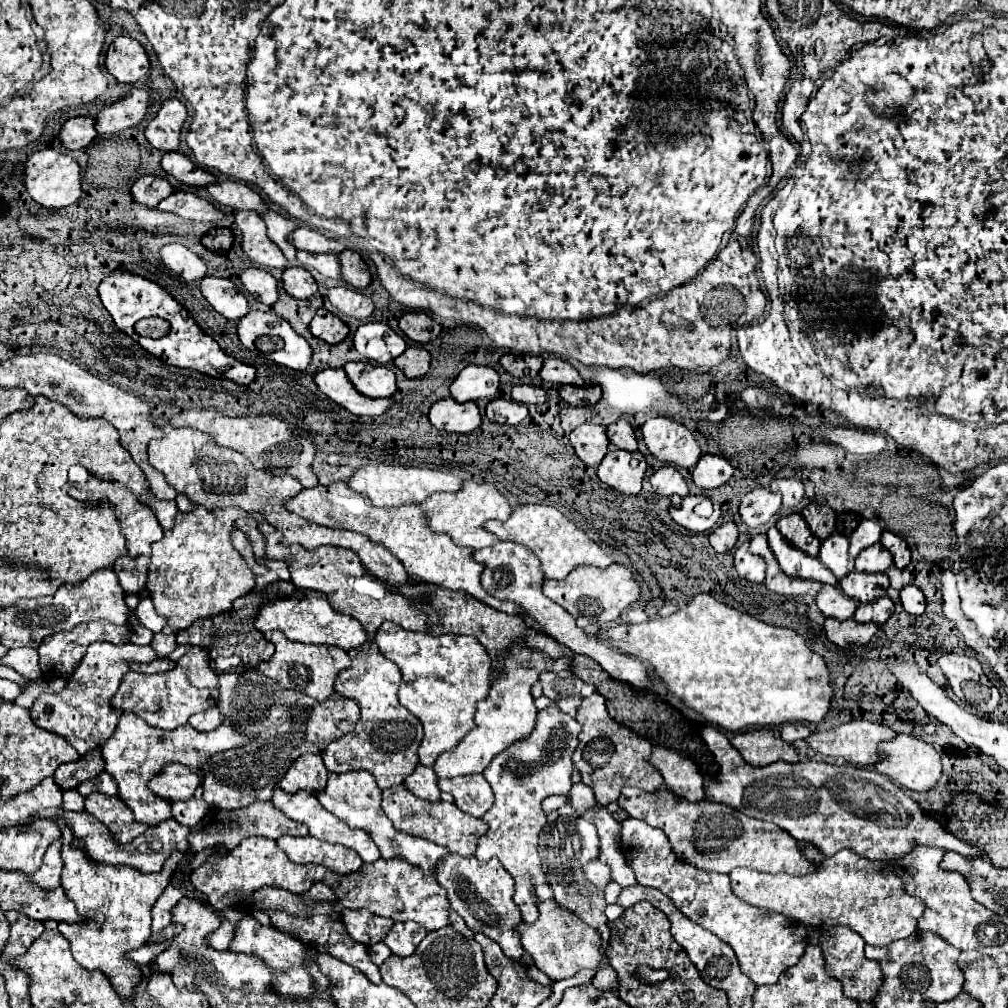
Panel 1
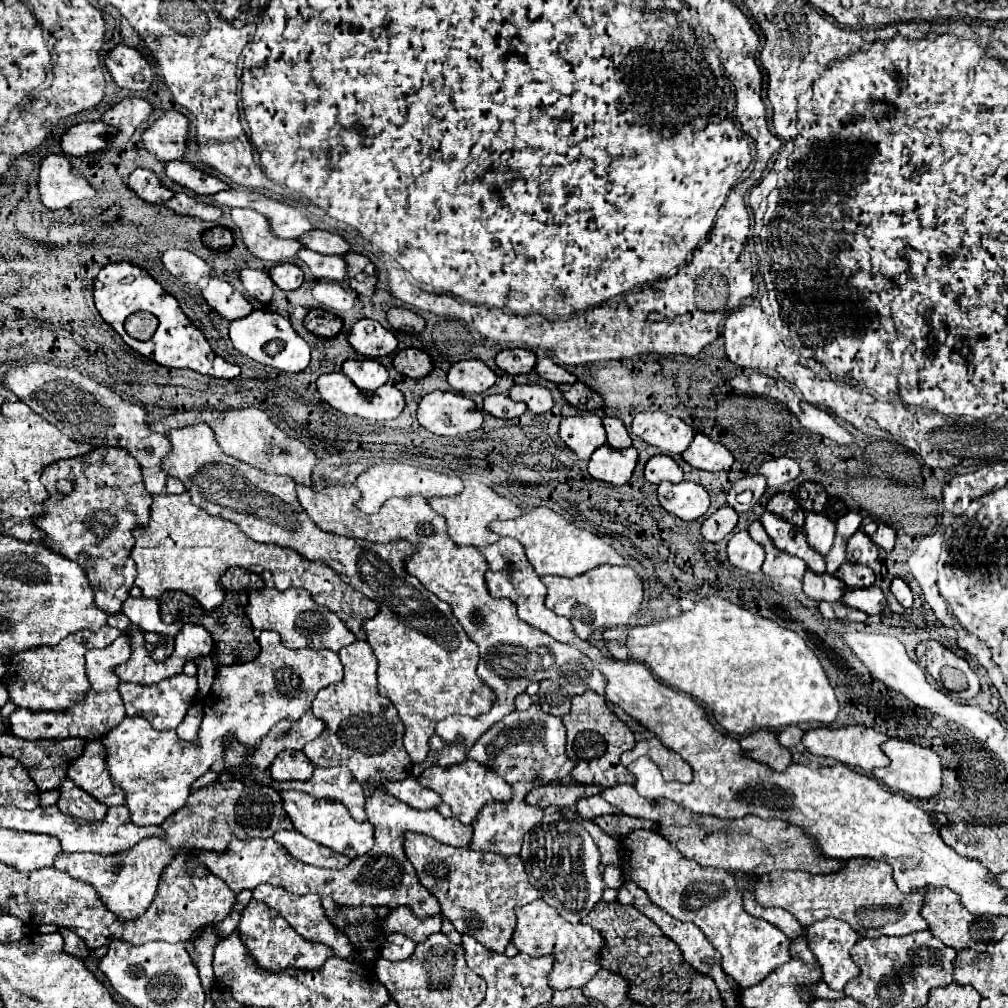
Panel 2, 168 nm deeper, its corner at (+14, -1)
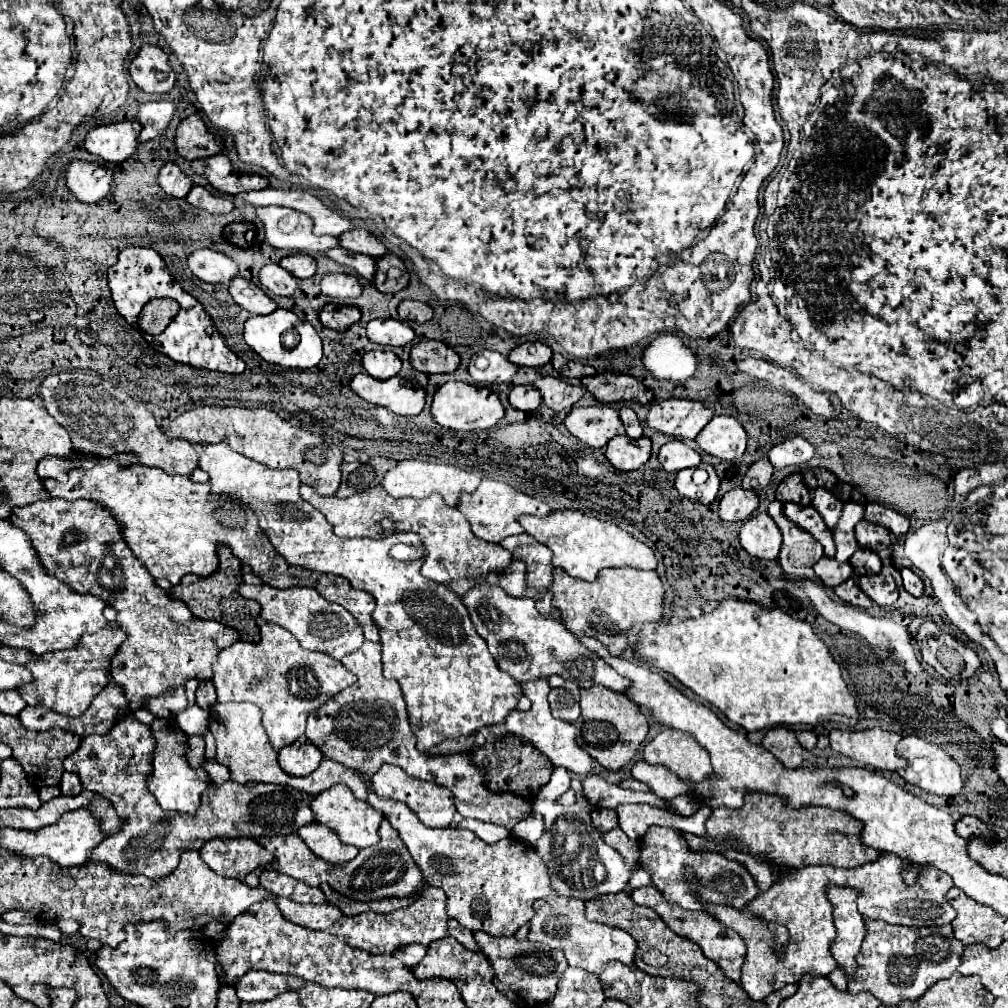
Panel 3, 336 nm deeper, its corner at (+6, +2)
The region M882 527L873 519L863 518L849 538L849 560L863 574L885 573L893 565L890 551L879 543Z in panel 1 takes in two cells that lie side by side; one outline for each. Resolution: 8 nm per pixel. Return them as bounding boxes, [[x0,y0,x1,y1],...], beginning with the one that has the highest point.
[[849,518,882,564],[853,542,893,574]]

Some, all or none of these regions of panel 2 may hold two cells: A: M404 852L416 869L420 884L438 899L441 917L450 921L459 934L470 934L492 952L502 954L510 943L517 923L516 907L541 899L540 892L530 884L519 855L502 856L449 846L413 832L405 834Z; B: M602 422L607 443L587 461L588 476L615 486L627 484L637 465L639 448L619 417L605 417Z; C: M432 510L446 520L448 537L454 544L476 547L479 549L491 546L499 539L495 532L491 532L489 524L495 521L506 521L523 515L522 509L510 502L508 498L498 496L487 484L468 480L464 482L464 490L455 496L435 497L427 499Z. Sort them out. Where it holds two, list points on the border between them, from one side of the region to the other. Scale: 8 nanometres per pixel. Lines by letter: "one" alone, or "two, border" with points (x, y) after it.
A: one
B: two, border (606, 443), (616, 449), (634, 445)
C: one

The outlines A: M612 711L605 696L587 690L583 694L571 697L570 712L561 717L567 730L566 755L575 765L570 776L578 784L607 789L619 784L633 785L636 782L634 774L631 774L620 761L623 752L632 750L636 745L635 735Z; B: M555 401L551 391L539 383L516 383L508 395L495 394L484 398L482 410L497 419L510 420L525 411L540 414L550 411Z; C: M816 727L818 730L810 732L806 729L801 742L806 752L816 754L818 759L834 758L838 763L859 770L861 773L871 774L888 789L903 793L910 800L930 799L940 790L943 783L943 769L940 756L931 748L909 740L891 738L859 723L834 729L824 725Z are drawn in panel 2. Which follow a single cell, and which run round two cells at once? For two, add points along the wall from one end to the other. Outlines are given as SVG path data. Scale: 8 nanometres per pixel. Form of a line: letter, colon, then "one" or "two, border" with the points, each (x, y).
A: one
B: two, border (506, 395), (514, 400), (521, 401), (527, 410)
C: two, border (889, 738), (880, 745), (889, 761), (883, 767), (876, 766), (870, 773)

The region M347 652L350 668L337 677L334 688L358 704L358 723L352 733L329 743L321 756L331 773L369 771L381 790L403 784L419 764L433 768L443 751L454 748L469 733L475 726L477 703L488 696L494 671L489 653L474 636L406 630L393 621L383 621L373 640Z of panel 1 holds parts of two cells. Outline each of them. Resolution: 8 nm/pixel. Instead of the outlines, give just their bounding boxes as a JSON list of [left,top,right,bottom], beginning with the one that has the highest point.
[[373,621,492,768],[321,639,423,790]]

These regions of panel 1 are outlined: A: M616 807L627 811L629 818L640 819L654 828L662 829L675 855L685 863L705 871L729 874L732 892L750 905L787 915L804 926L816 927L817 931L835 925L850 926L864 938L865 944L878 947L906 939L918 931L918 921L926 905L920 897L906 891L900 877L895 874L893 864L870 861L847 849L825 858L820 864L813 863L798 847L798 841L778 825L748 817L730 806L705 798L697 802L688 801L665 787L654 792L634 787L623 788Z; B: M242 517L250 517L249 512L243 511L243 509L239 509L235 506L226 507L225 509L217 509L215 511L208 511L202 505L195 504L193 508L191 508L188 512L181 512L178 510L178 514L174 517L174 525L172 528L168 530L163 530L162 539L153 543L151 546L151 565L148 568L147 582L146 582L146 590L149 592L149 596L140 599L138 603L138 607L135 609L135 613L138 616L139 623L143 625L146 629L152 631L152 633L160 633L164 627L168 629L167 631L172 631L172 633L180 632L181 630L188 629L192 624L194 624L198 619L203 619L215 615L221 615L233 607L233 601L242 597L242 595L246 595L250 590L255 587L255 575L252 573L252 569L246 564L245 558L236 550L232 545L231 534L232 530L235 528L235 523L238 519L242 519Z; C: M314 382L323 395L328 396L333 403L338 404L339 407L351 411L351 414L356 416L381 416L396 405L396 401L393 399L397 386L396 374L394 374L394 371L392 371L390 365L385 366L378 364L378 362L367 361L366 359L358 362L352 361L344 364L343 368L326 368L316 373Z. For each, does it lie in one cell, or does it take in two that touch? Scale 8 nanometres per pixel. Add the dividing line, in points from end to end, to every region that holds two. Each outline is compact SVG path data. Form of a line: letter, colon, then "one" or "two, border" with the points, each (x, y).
A: two, border (820, 864), (813, 871), (803, 875), (762, 872), (745, 867), (733, 868), (728, 873)
B: two, border (149, 595), (153, 608), (166, 619), (165, 626)
C: two, border (343, 367), (349, 380), (361, 394), (374, 398), (392, 396)

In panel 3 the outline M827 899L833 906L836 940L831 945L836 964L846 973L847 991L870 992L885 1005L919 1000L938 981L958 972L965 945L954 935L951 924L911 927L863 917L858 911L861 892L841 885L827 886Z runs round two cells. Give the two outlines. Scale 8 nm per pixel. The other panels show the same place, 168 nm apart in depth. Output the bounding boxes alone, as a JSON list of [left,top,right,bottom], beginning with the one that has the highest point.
[[827,885,865,978],[847,917,965,1005]]

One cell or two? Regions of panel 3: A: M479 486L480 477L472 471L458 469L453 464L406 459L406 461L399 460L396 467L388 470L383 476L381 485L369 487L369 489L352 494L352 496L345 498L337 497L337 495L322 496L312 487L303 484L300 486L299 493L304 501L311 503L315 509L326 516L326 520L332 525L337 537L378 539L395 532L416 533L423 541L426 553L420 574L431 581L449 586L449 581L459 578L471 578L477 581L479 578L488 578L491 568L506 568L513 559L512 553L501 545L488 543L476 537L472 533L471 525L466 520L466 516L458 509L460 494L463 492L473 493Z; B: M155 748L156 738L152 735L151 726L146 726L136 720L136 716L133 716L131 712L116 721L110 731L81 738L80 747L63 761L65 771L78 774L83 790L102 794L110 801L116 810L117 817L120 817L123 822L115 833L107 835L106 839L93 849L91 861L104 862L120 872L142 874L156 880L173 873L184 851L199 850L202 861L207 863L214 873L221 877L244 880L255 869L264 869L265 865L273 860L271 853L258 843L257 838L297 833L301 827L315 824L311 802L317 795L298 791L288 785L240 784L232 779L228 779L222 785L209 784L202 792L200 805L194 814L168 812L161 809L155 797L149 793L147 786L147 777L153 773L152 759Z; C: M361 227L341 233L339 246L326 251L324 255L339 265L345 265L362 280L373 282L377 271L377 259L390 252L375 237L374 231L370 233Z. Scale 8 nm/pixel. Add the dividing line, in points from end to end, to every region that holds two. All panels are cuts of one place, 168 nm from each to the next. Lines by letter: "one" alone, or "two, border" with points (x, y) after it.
A: two, border (380, 486), (396, 497), (423, 498), (435, 492), (450, 506), (457, 508)
B: two, border (256, 839), (248, 836), (212, 838), (199, 850)
C: two, border (339, 246), (354, 252), (370, 254), (376, 260)

